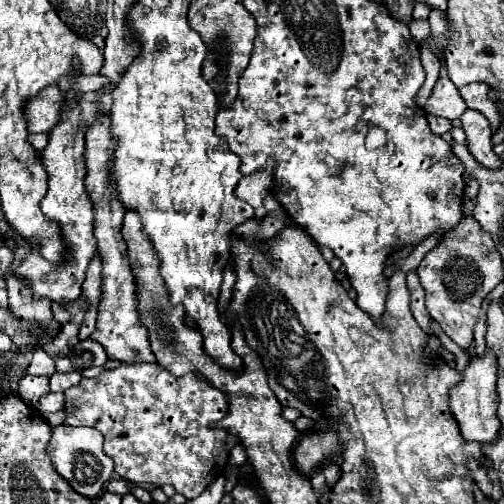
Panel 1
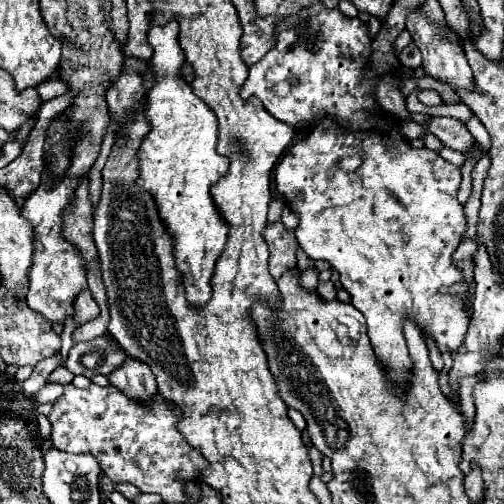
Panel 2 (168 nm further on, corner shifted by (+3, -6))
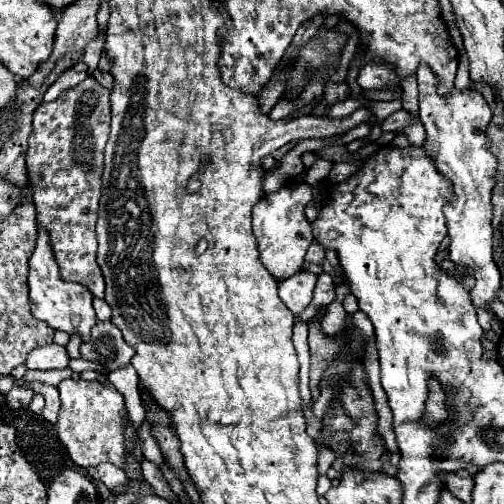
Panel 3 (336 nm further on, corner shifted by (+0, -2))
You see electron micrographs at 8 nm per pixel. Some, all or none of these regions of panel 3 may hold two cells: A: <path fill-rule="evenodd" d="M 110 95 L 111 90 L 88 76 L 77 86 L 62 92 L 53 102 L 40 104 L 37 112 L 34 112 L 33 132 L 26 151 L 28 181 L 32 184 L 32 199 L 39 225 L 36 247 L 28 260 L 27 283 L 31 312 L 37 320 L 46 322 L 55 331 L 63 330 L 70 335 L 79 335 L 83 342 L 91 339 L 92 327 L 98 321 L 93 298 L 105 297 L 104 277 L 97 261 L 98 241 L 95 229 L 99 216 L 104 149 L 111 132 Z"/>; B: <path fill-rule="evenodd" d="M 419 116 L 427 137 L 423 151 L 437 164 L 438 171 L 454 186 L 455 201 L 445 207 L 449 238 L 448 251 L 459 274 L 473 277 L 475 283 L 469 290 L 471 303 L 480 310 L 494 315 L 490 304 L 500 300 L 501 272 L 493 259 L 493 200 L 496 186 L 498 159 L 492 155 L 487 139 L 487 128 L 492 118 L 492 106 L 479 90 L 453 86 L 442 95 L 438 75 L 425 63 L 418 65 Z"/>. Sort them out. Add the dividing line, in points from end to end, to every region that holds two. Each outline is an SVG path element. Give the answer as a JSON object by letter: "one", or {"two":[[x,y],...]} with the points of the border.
{"A":{"two":[[39,227],[42,226],[48,234],[60,275],[66,280],[82,283],[95,297]]},"B":"one"}

